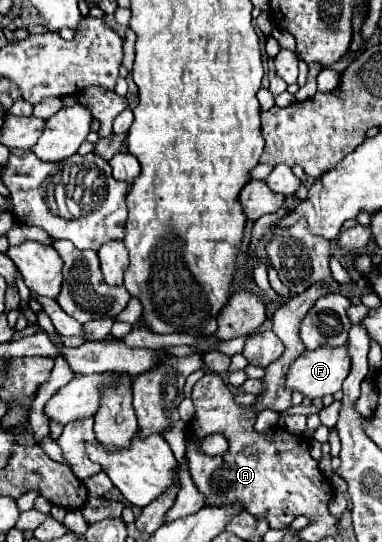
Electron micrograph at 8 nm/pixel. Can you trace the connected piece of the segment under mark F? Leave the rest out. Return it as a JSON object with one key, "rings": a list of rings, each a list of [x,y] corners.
{"rings":[[[348,344],[340,348],[320,346],[316,350],[304,350],[290,366],[286,386],[290,390],[300,390],[310,400],[334,394],[342,388],[350,364]]]}

